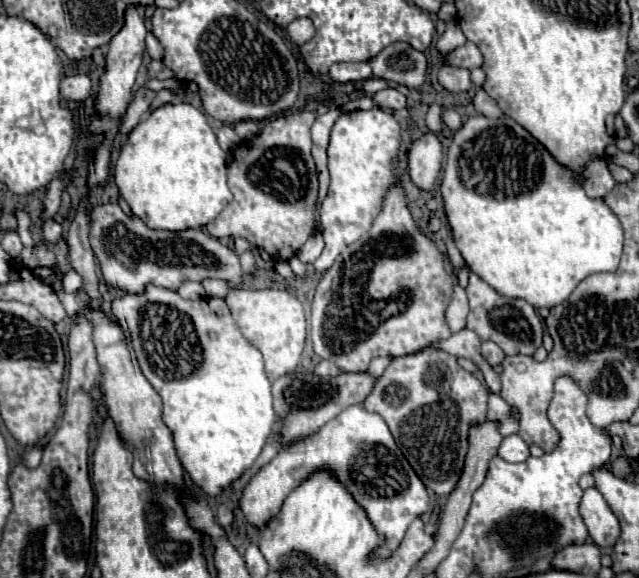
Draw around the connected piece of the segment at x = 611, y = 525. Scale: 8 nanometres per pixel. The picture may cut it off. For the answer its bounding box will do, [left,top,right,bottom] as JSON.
[580,487,620,547]

